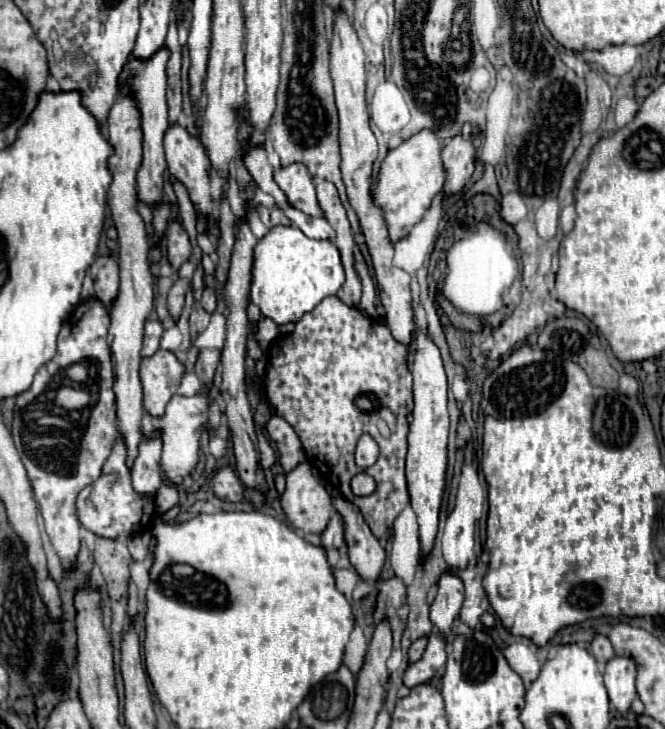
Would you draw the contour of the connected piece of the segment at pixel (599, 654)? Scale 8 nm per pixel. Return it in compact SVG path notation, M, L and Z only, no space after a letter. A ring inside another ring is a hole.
M597 635L589 647L591 655L597 659L597 663L603 667L609 659L615 657L615 651L613 651L613 645L611 641L605 637L605 635Z

